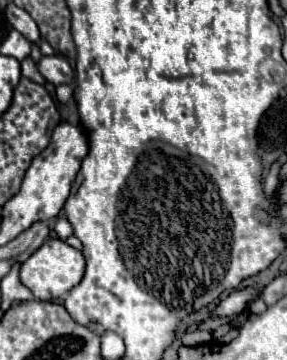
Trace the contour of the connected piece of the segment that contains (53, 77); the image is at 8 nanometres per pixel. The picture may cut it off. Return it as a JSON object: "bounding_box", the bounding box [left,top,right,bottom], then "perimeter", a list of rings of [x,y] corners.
{"bounding_box":[38,55,72,85],"perimeter":[[[42,55],[42,59],[38,61],[38,69],[40,73],[46,77],[46,81],[54,83],[54,85],[62,85],[62,83],[72,83],[72,67],[68,65],[68,61],[62,55]]]}

